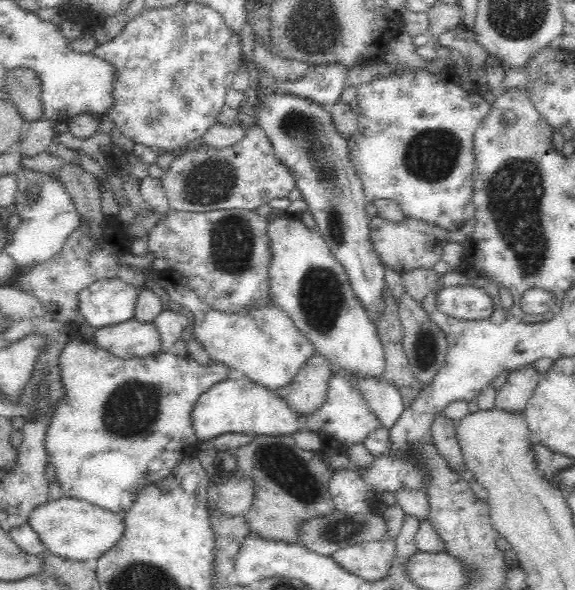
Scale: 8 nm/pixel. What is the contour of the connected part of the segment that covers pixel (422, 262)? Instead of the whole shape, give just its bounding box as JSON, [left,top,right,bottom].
[370,215,449,274]

